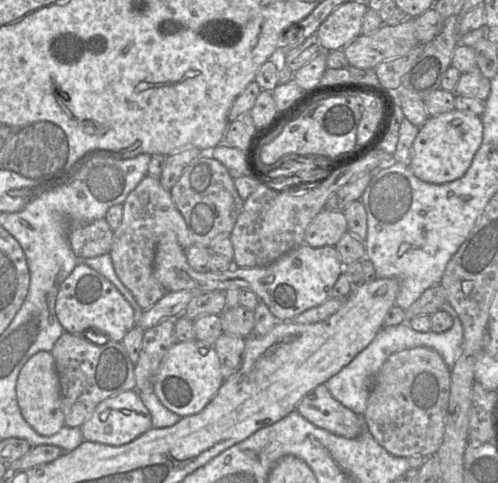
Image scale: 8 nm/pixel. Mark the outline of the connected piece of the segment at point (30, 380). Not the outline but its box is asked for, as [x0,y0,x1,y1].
[16,351,65,436]

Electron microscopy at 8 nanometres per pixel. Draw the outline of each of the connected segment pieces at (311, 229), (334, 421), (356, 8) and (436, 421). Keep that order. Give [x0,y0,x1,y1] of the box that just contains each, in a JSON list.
[[304,209,347,248],[296,384,361,439],[316,2,367,51],[363,347,451,456]]

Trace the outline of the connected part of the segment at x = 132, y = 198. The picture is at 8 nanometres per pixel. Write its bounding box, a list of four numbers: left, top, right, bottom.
[109,174,194,310]

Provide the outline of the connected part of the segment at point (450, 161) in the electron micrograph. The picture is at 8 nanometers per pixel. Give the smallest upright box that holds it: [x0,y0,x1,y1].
[410,109,482,184]

